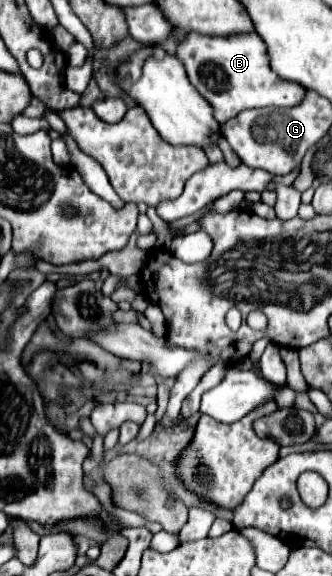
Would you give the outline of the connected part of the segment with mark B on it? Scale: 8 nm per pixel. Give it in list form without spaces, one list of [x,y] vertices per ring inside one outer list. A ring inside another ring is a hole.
[[[187,33],[177,47],[177,57],[183,61],[191,85],[211,103],[219,123],[229,121],[243,109],[253,107],[295,107],[305,99],[305,89],[299,83],[279,79],[269,65],[265,41],[257,33],[209,37]]]

